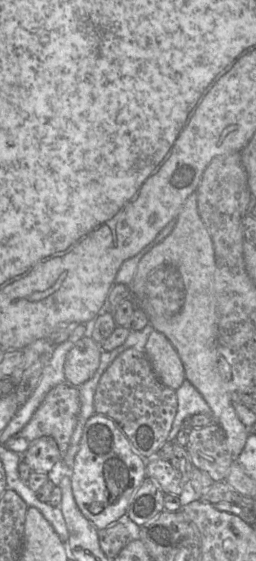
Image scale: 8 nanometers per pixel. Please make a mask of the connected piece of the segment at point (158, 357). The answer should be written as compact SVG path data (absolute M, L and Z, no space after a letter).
M154 329L148 337L144 352L157 378L165 386L177 390L186 379L185 369L169 339Z

